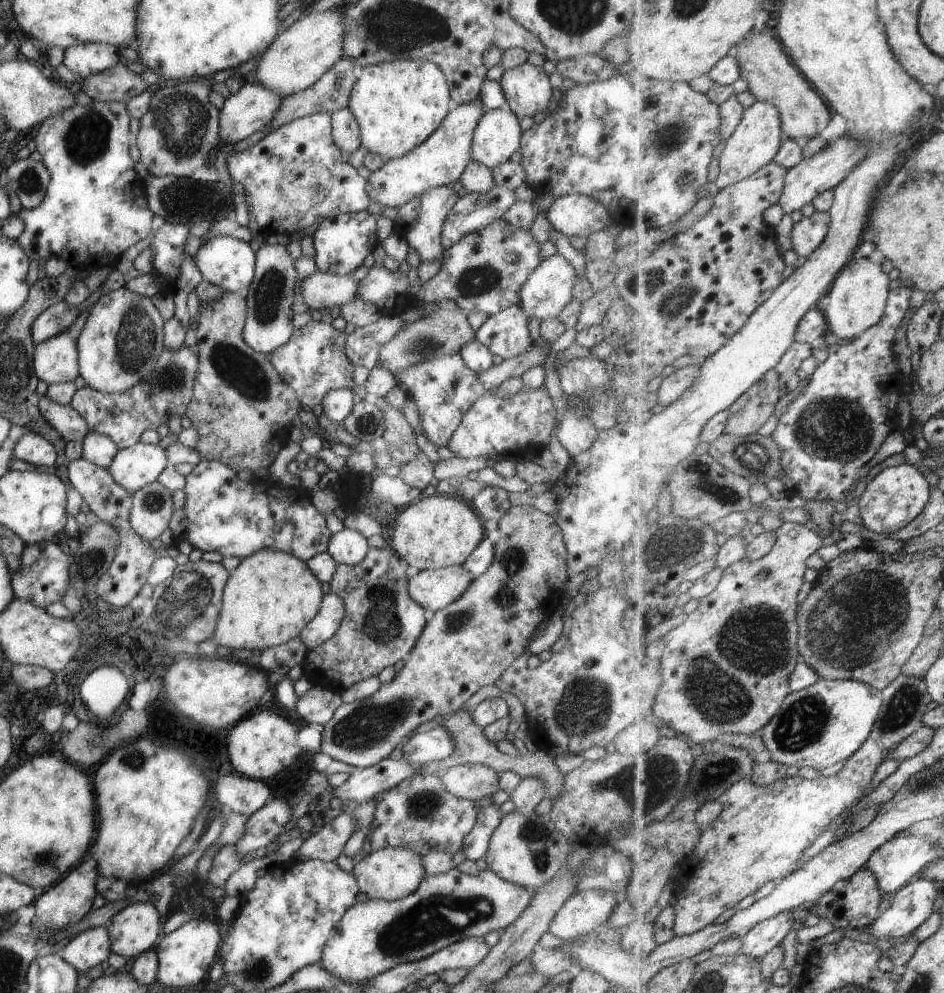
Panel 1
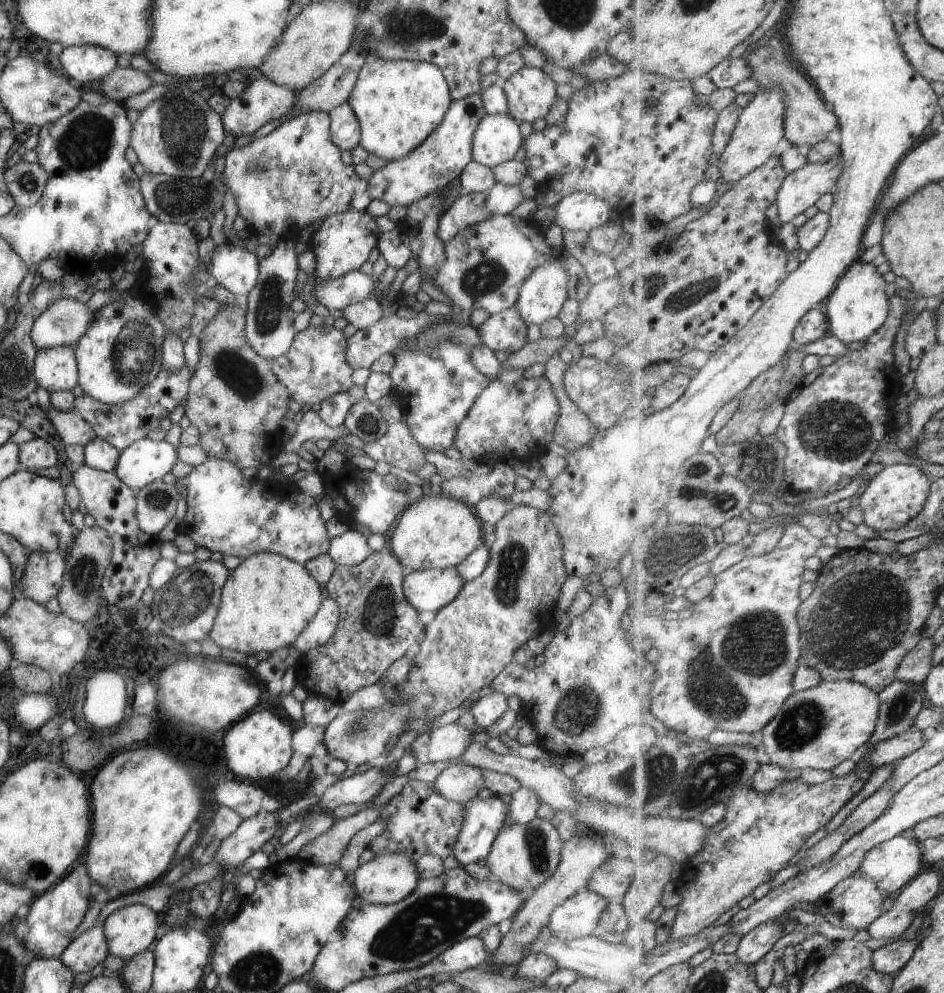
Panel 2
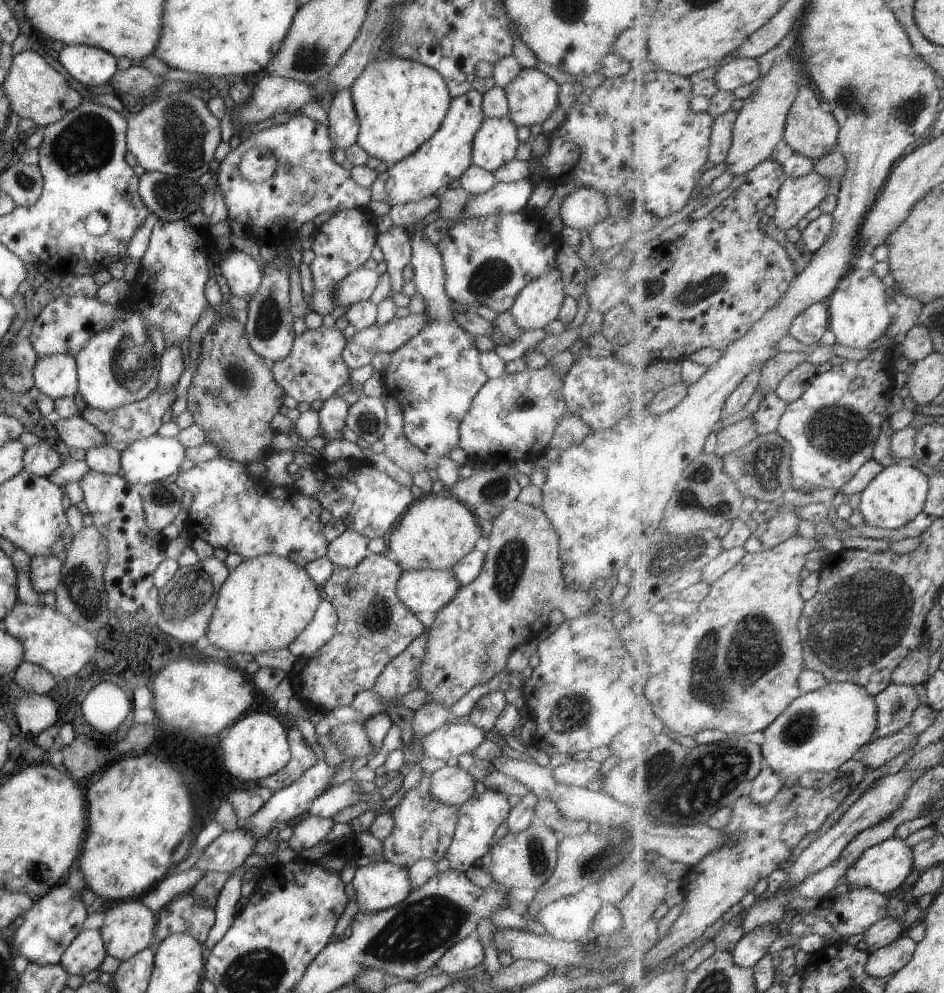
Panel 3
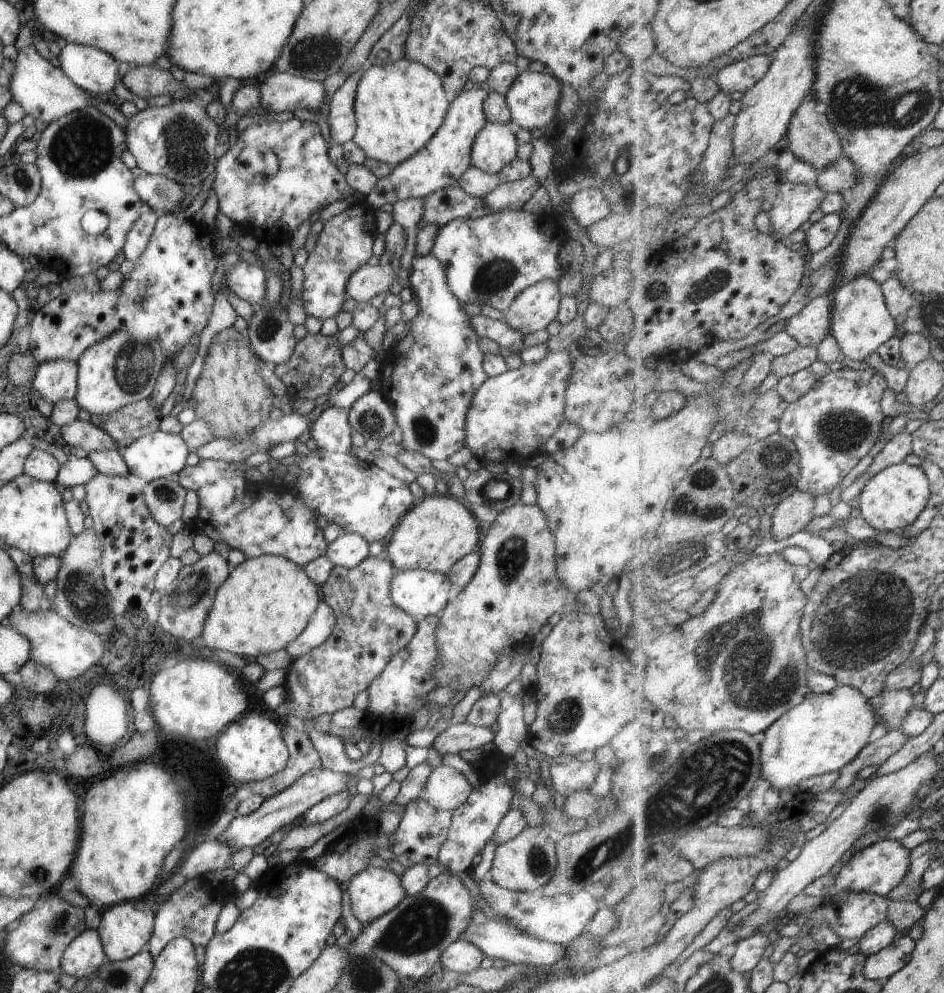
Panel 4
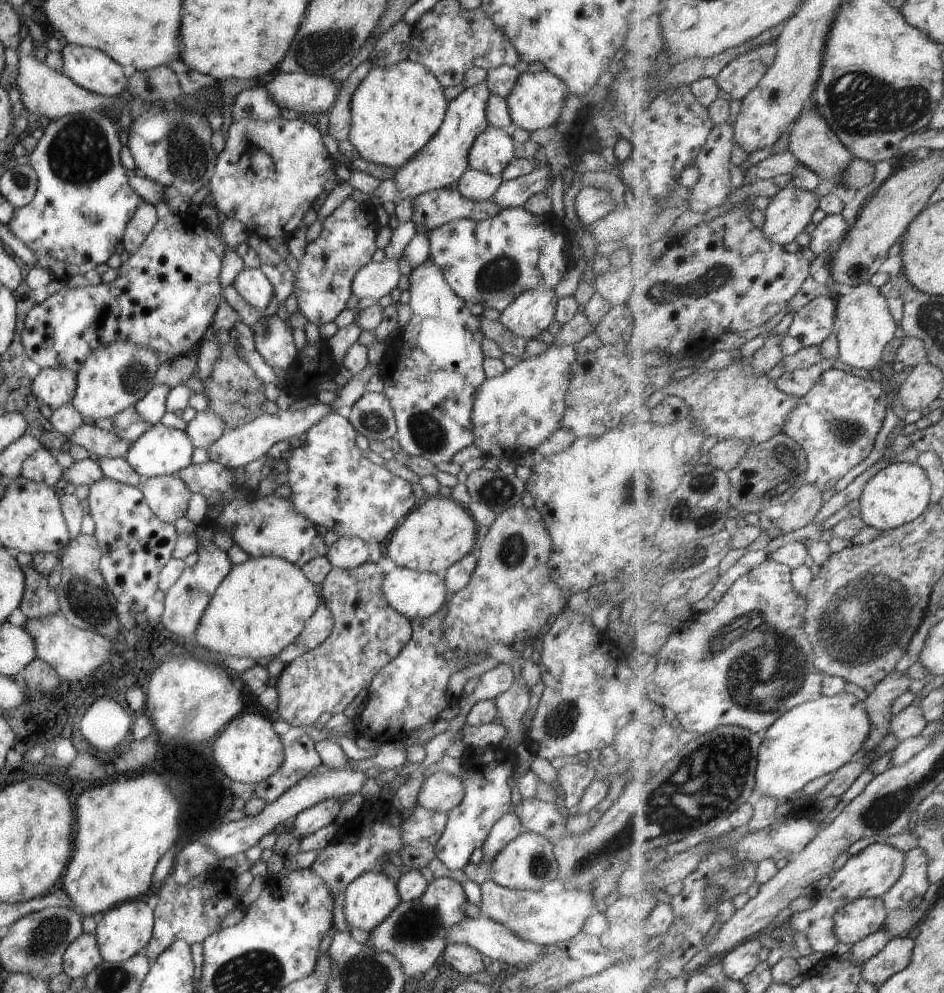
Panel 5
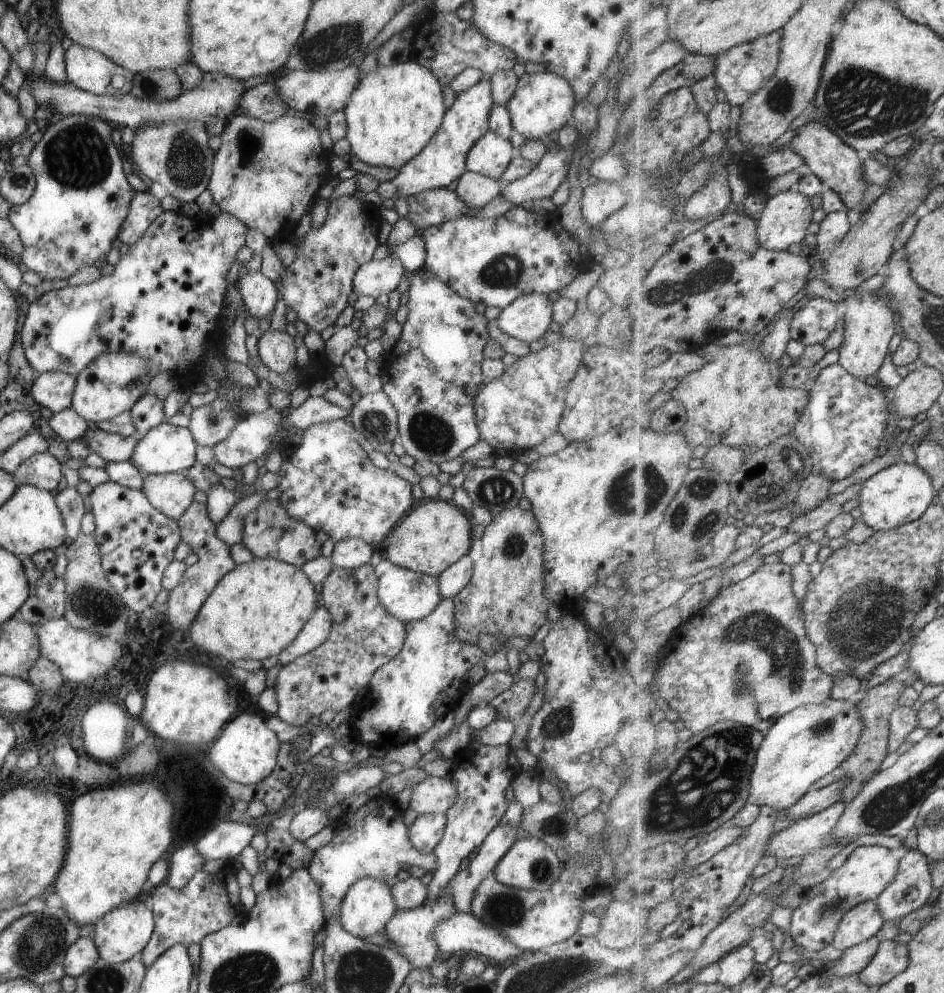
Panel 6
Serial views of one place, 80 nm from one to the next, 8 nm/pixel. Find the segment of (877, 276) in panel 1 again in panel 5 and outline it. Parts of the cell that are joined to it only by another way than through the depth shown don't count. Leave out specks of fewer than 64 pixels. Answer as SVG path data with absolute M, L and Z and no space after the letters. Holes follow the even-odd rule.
M867 283L853 287L849 294L840 296L836 304L840 345L838 360L851 368L875 370L882 363L883 350L895 338L895 330L899 325L892 316L887 300L879 288Z

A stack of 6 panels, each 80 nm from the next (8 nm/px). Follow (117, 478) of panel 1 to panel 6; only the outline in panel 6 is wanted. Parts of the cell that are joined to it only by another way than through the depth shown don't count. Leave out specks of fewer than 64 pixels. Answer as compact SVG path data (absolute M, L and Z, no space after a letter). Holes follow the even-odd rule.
M163 420L137 439L128 461L143 476L177 473L195 463L195 450L197 450L197 443L193 440L187 427L176 427Z

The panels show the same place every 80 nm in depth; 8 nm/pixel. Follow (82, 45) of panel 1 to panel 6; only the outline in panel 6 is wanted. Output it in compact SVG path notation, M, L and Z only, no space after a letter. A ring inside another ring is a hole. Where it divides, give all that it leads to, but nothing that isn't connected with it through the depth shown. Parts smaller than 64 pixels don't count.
M77 43L64 50L65 80L94 95L121 96L131 88L132 72L109 60L102 52Z

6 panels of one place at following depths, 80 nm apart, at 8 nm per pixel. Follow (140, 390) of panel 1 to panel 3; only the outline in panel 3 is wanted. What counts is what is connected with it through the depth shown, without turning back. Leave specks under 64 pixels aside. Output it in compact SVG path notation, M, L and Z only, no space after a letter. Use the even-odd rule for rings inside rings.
M156 385L145 398L119 406L117 409L103 412L103 410L93 410L89 406L80 405L78 414L94 428L97 428L105 436L107 445L120 454L131 442L156 434L156 431L162 425L161 416L176 400L173 391L174 386L171 386L171 388L157 388Z

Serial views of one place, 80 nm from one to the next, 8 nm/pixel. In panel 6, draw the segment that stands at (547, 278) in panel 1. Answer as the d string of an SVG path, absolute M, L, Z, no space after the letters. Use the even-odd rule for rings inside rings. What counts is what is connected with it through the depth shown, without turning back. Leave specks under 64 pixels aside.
M543 293L519 295L504 306L495 319L498 329L505 336L529 344L547 330L552 321L552 304Z

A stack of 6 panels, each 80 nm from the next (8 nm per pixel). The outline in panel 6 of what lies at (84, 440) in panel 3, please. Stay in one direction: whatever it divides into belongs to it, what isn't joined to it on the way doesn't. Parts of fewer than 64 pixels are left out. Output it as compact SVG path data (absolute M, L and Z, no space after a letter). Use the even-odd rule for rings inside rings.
M85 429L82 436L84 441L81 441L90 452L98 454L106 463L115 461L128 461L133 447L137 442L135 436L122 437L120 434L105 432L101 429Z

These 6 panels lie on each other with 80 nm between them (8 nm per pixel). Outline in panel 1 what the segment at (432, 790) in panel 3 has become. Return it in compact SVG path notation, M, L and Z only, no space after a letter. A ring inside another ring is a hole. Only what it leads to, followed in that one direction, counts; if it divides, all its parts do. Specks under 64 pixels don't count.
M463 763L453 765L441 774L445 790L456 796L474 801L483 796L497 792L497 777L499 773L482 764Z

